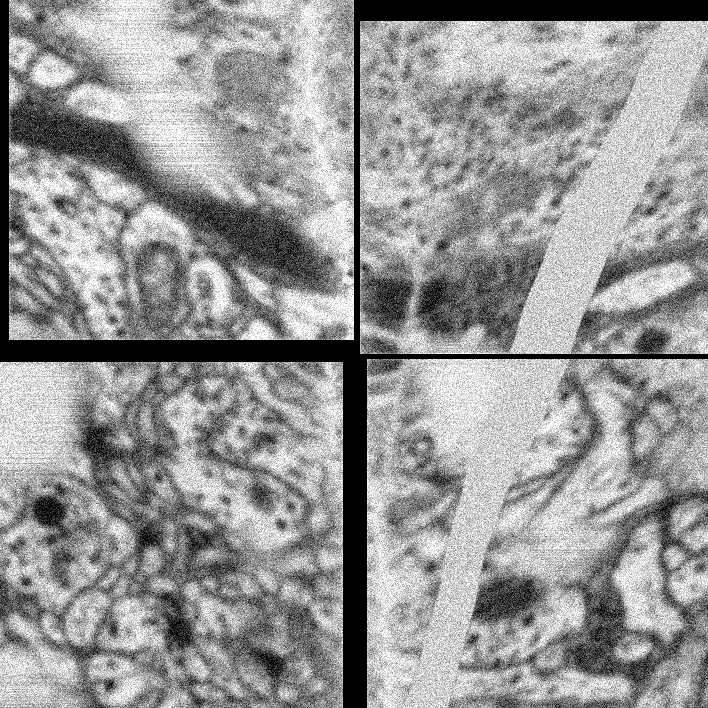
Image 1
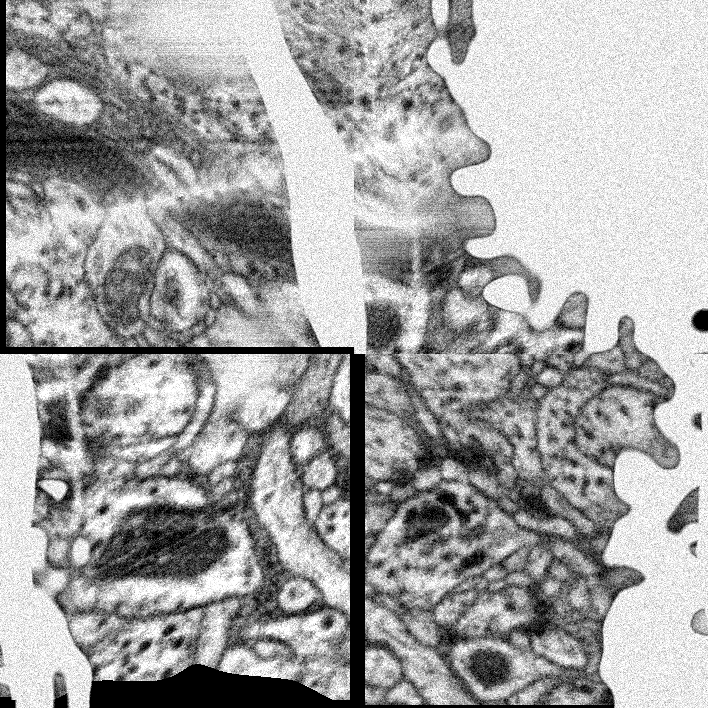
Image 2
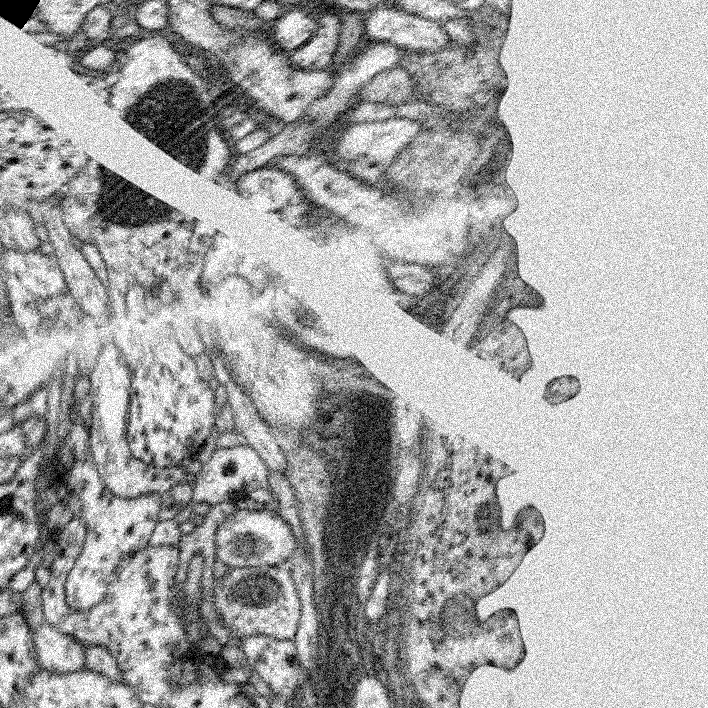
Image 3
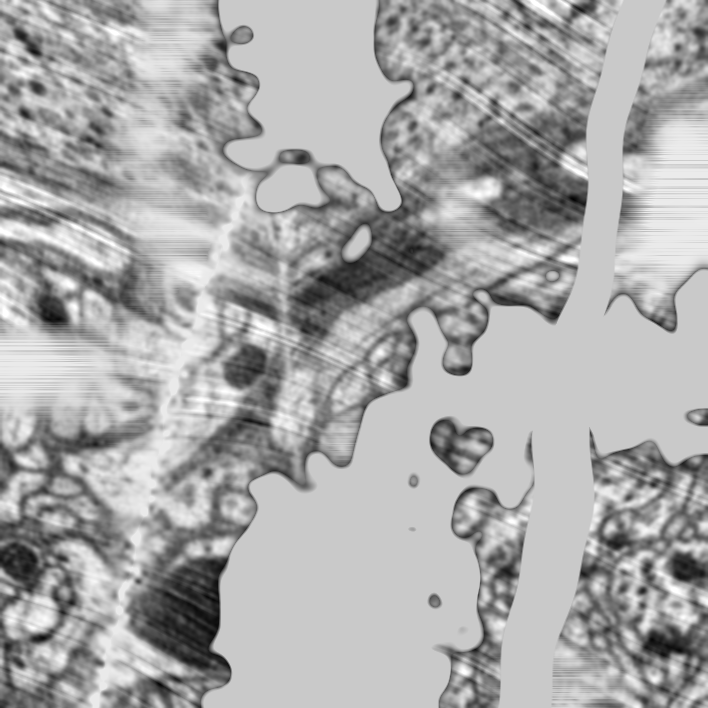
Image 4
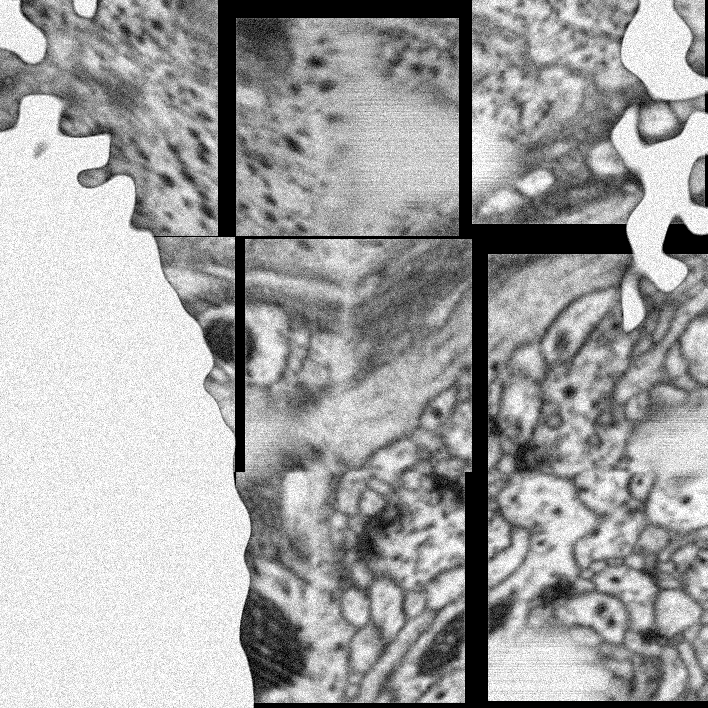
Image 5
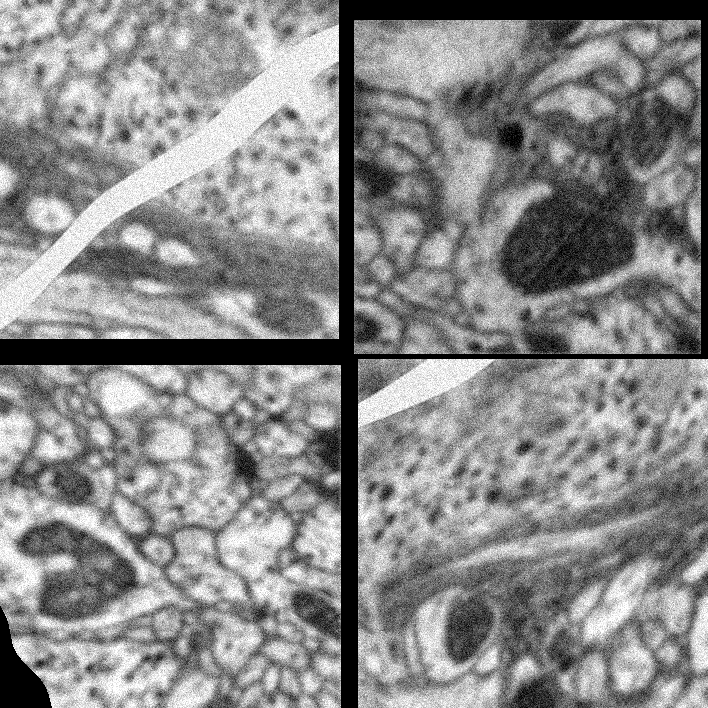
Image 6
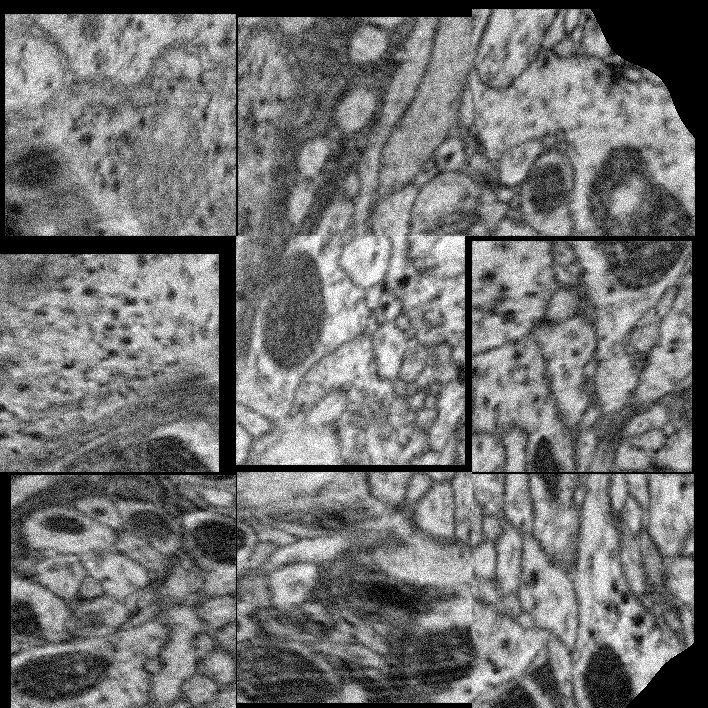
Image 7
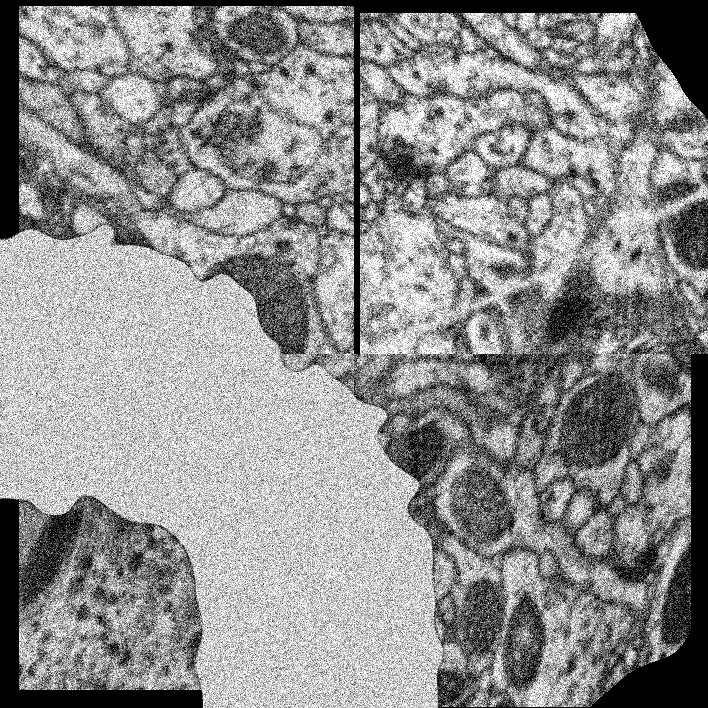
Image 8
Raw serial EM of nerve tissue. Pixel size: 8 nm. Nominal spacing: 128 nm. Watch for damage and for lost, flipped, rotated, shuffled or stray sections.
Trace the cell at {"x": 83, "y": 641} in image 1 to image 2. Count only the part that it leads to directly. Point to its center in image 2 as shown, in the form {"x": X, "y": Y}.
{"x": 448, "y": 612}

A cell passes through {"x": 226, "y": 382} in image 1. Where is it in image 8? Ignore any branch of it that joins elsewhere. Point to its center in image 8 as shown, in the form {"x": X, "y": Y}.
{"x": 509, "y": 146}

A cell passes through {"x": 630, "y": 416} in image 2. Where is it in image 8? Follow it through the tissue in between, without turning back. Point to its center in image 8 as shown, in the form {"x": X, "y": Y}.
{"x": 468, "y": 175}

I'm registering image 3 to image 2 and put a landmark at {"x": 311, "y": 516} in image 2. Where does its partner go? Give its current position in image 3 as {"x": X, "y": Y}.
{"x": 245, "y": 16}

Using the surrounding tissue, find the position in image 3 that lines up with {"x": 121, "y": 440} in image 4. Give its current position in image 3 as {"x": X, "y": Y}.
{"x": 350, "y": 132}

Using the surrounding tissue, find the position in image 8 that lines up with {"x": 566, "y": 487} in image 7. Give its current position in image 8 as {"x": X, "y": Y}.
{"x": 521, "y": 94}

